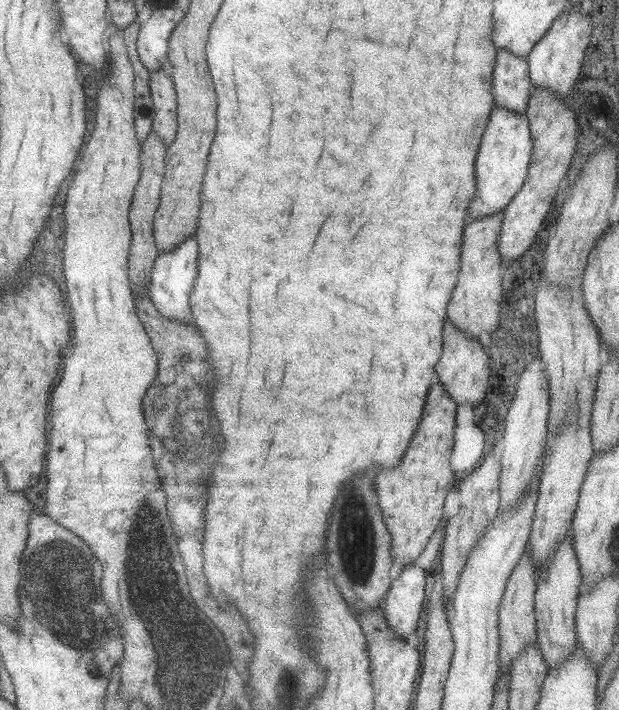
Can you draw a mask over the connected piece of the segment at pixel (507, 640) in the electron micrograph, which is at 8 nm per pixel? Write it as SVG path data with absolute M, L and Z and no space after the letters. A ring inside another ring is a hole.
M528 550L520 557L520 560L508 576L508 582L504 588L504 594L500 600L500 669L501 673L512 668L512 662L519 653L536 642L536 623L534 618L534 592L536 582L534 580L536 569L532 566L532 560L528 558Z

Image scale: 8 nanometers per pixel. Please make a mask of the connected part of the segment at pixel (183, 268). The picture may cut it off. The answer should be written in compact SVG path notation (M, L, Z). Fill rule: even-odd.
M197 236L188 238L176 246L176 249L161 252L157 257L152 274L151 294L156 307L167 318L181 321L182 323L195 323L194 310L192 309L192 292L196 288L200 266L200 242Z

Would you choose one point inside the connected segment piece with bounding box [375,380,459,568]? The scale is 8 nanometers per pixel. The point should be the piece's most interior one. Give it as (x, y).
(412, 494)

